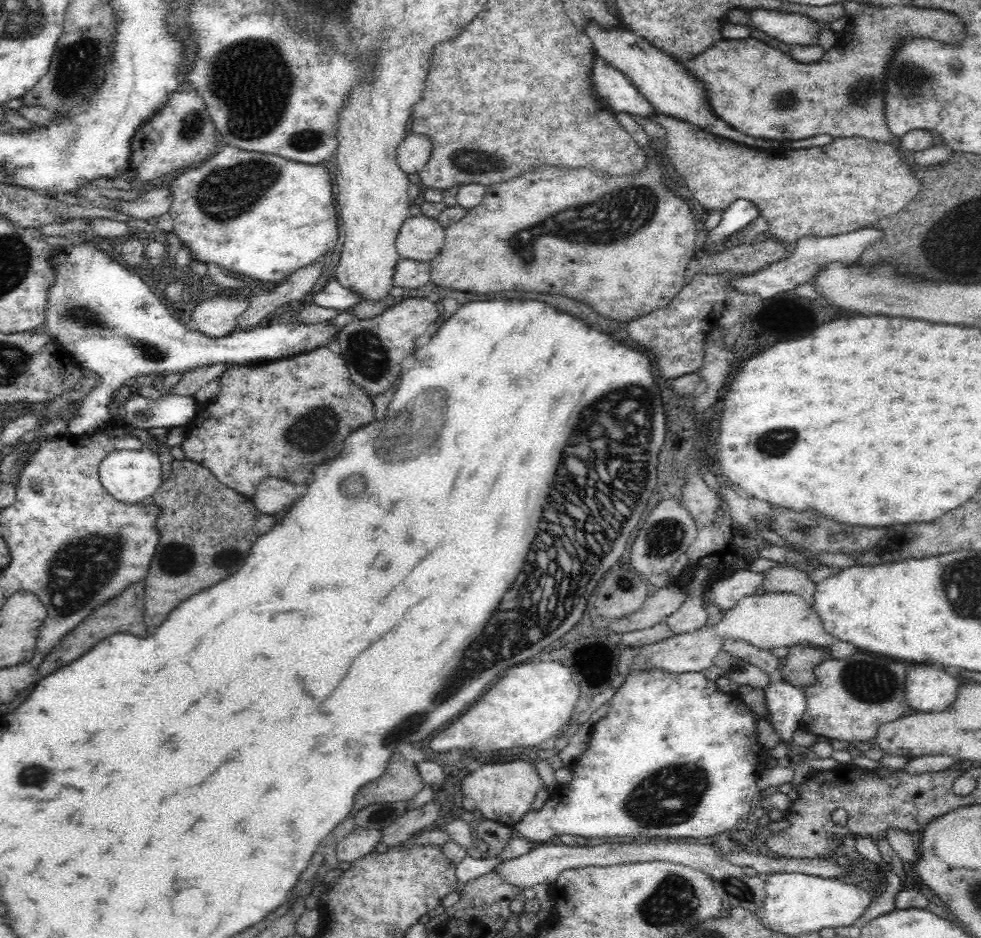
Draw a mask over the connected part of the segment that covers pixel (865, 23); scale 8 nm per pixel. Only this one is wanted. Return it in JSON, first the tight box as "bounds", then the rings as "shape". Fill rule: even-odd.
{"bounds":[686,2,960,142],"shape":[[[844,2],[844,8],[846,8],[845,16],[850,16],[850,20],[856,22],[856,26],[852,26],[850,30],[846,30],[841,37],[838,36],[836,44],[831,50],[826,51],[825,58],[820,59],[818,62],[812,64],[796,62],[792,59],[792,56],[783,54],[780,50],[770,47],[770,45],[766,45],[766,43],[758,41],[758,39],[751,36],[746,40],[722,39],[720,42],[714,44],[714,46],[704,50],[700,55],[686,61],[687,69],[704,85],[706,94],[708,95],[708,105],[710,105],[712,113],[716,114],[718,118],[728,123],[728,126],[734,127],[734,130],[740,133],[766,140],[802,140],[804,138],[812,138],[818,134],[828,134],[833,138],[862,137],[877,142],[897,142],[897,138],[887,128],[887,118],[884,116],[884,102],[880,102],[880,78],[888,70],[886,66],[889,66],[889,64],[886,64],[886,62],[891,63],[892,59],[896,58],[897,50],[900,50],[900,46],[906,42],[904,34],[910,34],[910,36],[912,34],[928,34],[928,38],[944,38],[944,42],[948,42],[948,38],[956,38],[956,30],[960,30],[960,26],[956,26],[956,18],[952,18],[952,14],[944,14],[942,10],[928,10],[928,8],[892,8],[892,10],[888,10],[888,8],[878,8],[878,6],[858,4],[858,2]]]}

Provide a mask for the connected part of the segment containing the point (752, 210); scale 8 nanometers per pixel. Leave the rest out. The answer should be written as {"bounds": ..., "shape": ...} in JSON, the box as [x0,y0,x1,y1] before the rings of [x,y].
{"bounds":[706,199,759,248],"shape":[[[743,199],[736,200],[725,209],[722,220],[708,234],[706,248],[712,248],[712,244],[724,240],[725,236],[734,236],[732,234],[746,226],[746,224],[753,222],[758,216],[759,210],[753,202]]]}

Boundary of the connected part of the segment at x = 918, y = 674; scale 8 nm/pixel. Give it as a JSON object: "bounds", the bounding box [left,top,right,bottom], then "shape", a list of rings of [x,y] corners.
{"bounds":[905,666,960,713],"shape":[[[914,666],[906,676],[905,700],[918,713],[942,712],[957,697],[960,682],[942,668]]]}

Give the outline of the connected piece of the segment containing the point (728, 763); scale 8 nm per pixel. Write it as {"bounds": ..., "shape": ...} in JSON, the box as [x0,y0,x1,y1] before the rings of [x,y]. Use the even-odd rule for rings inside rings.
{"bounds":[514,668,765,844],"shape":[[[648,668],[648,670],[631,670],[618,686],[613,697],[609,700],[608,713],[594,726],[590,742],[583,752],[581,759],[570,766],[572,778],[566,785],[557,787],[550,796],[554,802],[548,802],[538,812],[528,811],[520,822],[514,827],[519,830],[522,837],[531,839],[535,844],[544,844],[552,836],[558,834],[570,834],[570,836],[584,836],[584,838],[598,838],[598,836],[610,836],[610,838],[624,838],[624,836],[672,836],[672,838],[689,840],[693,838],[708,838],[714,834],[723,833],[738,824],[738,820],[750,812],[754,796],[760,792],[756,786],[756,780],[765,760],[765,749],[759,743],[757,735],[758,720],[756,715],[745,705],[740,696],[733,693],[722,693],[717,690],[714,680],[708,680],[703,673],[666,672],[661,668]]]}

